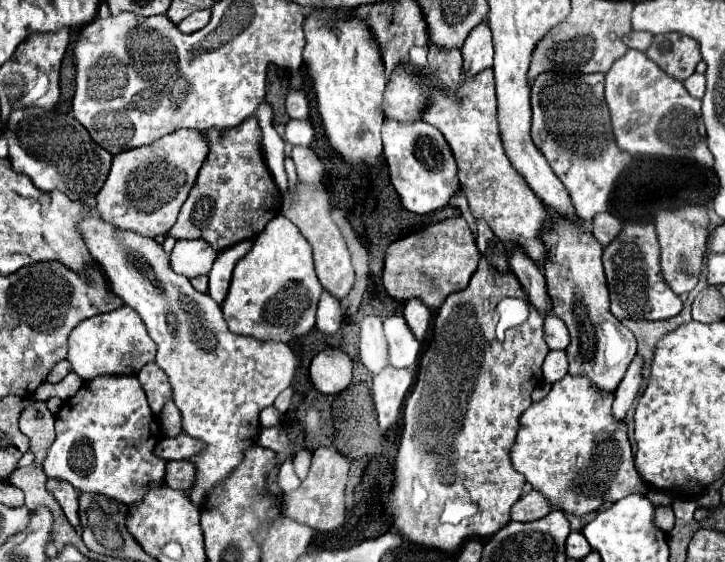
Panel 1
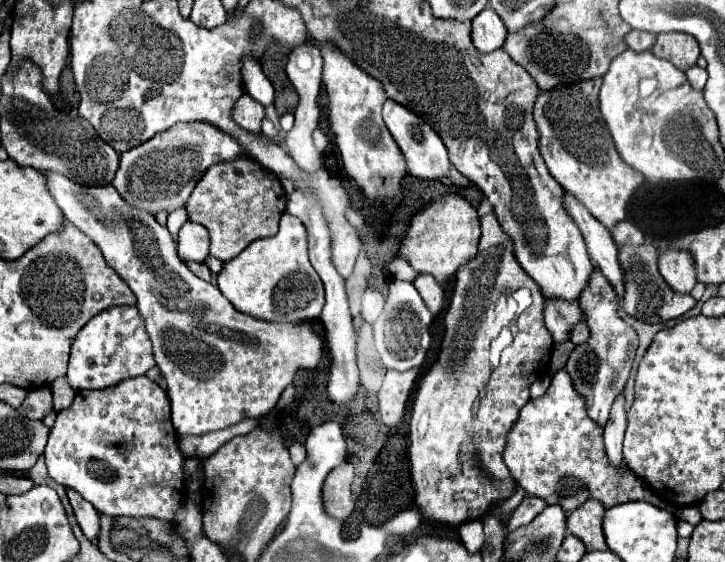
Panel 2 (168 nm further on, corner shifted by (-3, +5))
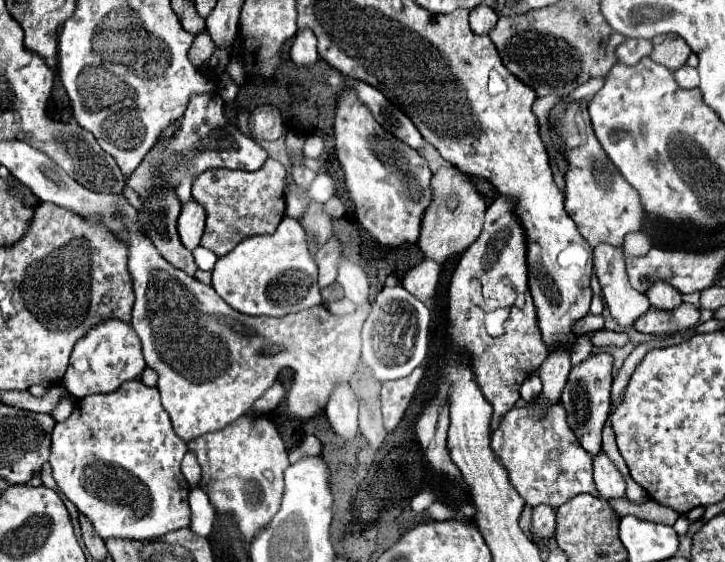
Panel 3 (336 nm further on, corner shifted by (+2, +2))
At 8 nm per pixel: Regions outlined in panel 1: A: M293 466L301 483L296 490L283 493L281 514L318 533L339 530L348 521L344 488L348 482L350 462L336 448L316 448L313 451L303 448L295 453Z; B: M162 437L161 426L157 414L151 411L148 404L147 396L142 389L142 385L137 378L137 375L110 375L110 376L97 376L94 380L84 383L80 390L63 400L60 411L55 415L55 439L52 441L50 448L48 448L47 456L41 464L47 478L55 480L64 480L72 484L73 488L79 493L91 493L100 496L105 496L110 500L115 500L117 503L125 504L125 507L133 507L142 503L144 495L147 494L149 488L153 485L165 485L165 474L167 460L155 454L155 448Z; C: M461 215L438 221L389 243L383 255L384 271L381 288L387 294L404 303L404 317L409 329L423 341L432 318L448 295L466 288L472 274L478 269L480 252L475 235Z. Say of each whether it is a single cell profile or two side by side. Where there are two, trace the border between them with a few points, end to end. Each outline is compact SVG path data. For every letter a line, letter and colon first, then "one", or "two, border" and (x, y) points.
A: two, border (313, 451), (308, 473), (305, 478), (301, 479)
B: one
C: two, border (405, 303), (412, 297), (418, 297), (434, 313)

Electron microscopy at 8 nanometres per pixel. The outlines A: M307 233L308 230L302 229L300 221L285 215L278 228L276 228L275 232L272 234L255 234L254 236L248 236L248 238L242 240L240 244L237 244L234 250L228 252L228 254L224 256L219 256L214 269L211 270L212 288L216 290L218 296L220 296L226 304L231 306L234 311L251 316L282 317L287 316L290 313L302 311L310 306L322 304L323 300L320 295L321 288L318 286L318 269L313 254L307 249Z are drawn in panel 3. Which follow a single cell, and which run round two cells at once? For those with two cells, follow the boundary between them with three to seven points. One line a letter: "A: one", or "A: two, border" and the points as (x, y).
A: one

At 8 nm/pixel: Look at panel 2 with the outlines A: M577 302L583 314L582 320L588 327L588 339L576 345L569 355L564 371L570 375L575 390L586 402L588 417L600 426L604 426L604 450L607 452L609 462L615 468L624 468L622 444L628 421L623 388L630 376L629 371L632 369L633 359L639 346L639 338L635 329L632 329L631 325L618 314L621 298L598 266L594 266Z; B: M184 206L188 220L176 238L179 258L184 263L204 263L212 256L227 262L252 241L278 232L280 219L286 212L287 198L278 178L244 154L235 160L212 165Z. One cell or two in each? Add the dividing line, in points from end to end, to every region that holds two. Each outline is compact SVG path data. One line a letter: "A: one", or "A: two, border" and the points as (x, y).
A: two, border (622, 392), (614, 399), (604, 425)
B: two, border (188, 220), (200, 224), (208, 233), (210, 255)

